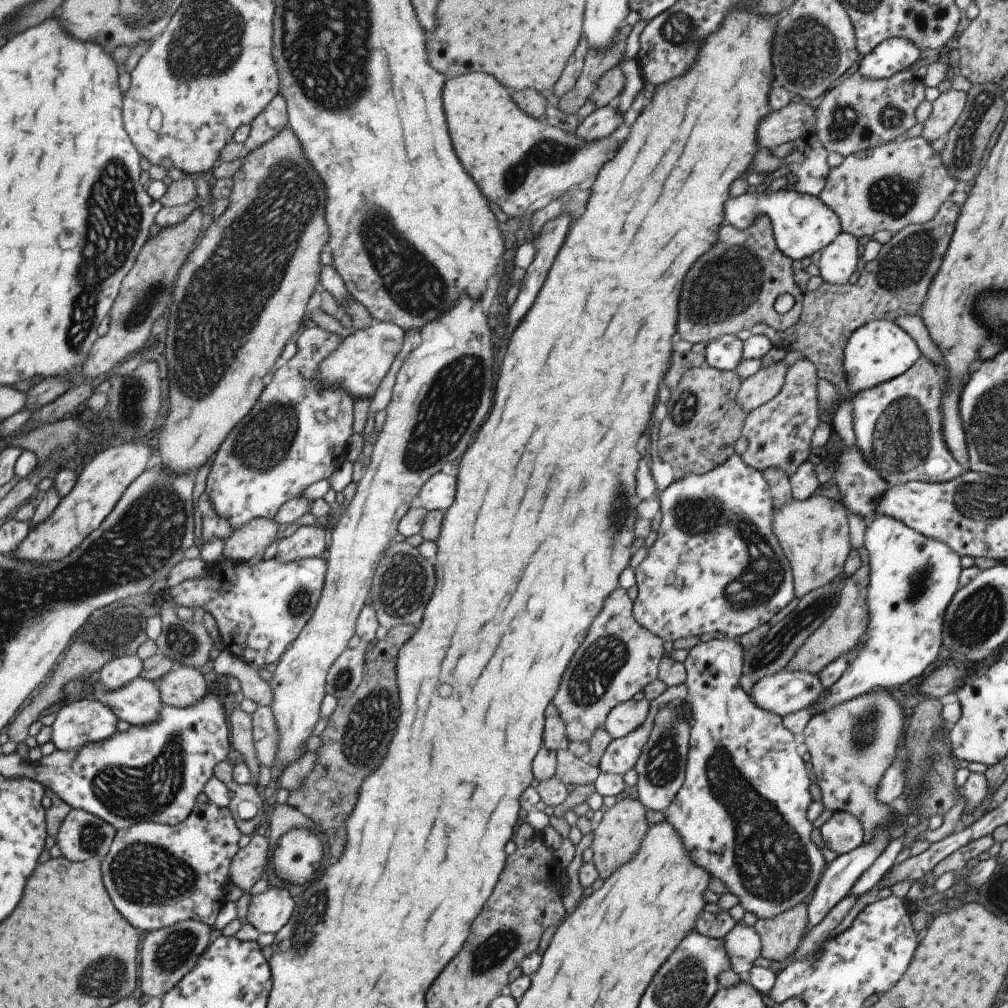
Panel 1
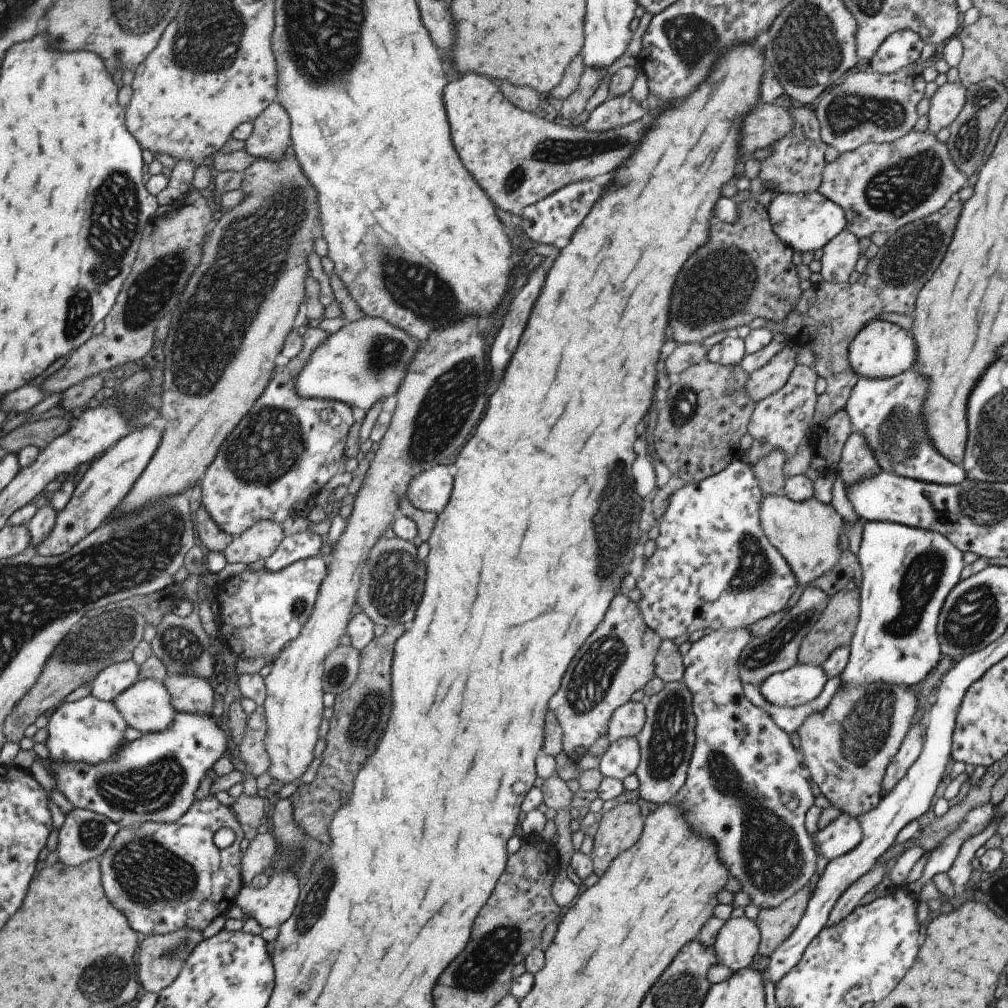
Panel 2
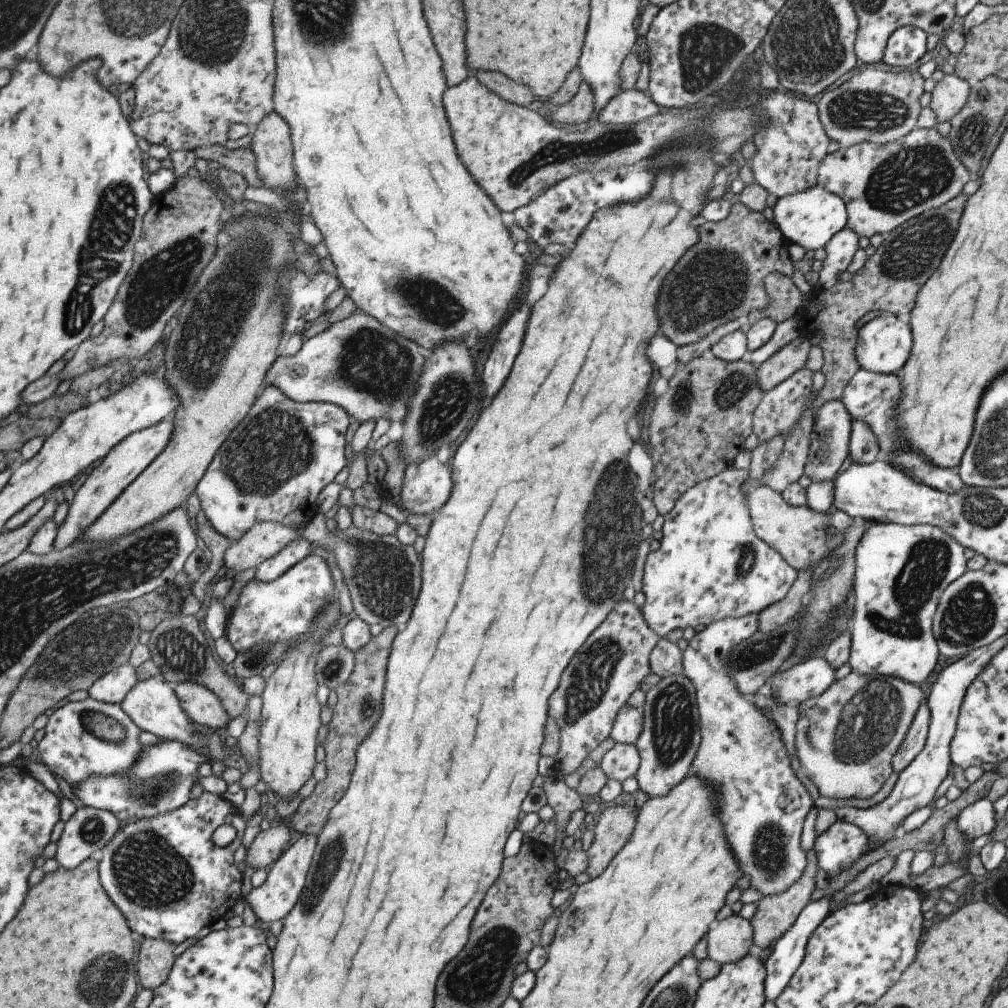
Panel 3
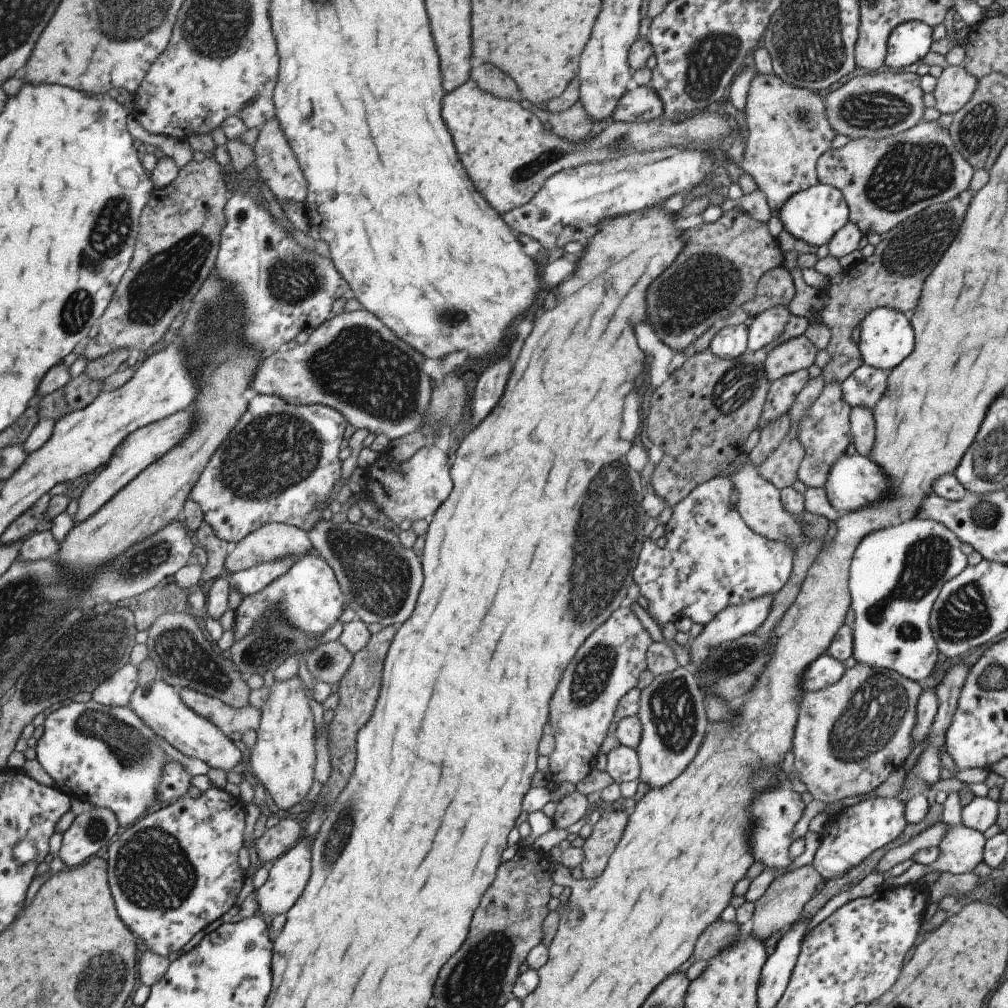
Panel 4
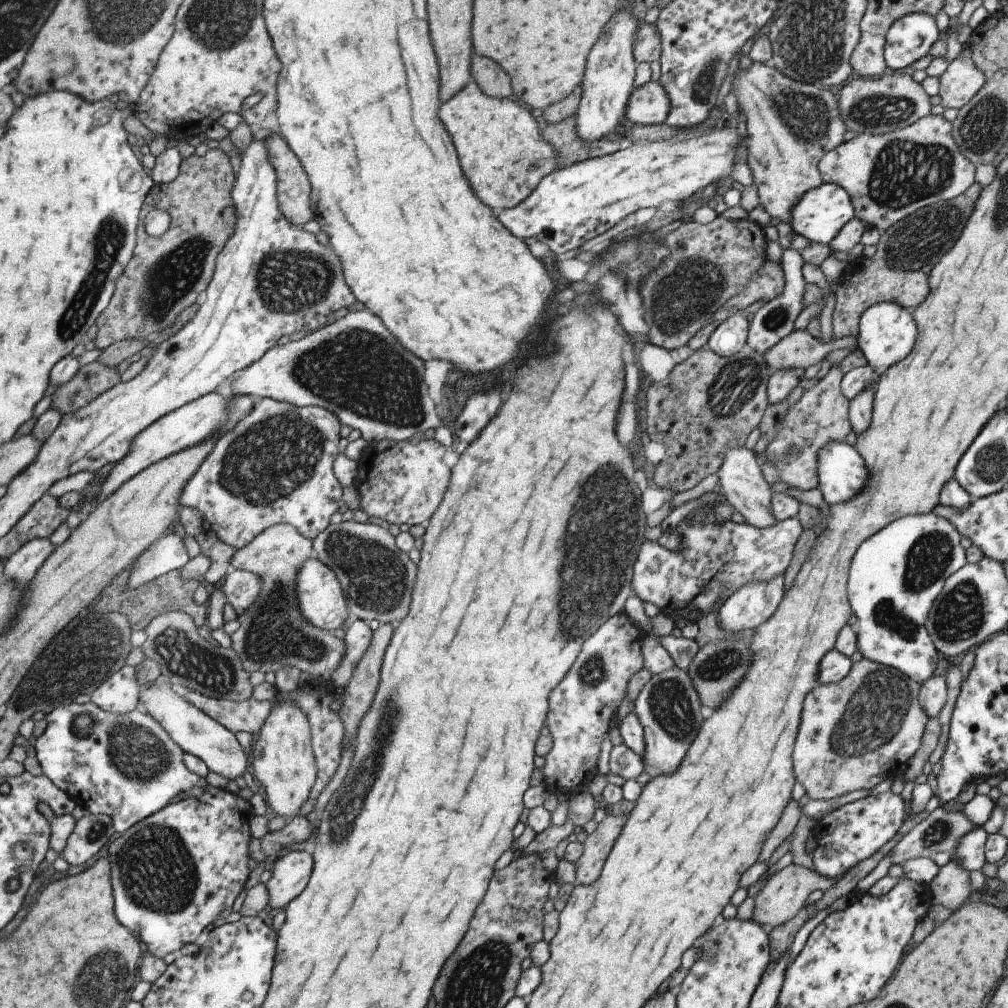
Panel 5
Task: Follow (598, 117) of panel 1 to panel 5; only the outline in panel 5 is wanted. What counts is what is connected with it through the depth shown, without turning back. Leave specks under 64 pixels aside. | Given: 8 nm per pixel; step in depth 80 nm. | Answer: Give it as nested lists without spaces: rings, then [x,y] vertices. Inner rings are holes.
[[[657,81],[637,87],[627,99],[623,116],[632,124],[663,123],[668,112],[668,98]]]

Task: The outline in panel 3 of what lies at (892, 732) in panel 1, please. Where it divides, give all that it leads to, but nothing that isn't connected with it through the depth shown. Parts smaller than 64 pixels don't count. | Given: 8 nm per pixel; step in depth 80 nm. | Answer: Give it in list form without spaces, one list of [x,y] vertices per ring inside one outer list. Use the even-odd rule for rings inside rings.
[[[850,672],[845,675],[845,678],[833,681],[824,693],[798,705],[799,714],[794,734],[795,754],[797,754],[800,764],[803,764],[807,769],[809,779],[813,782],[815,788],[817,788],[819,794],[825,798],[841,798],[841,800],[845,800],[845,798],[863,800],[863,798],[873,796],[892,772],[890,767],[891,758],[893,758],[898,746],[902,743],[903,737],[907,732],[917,709],[920,707],[921,702],[922,693],[918,685],[901,682],[901,680],[894,679],[890,676],[879,676],[876,674],[858,675],[857,673]]]

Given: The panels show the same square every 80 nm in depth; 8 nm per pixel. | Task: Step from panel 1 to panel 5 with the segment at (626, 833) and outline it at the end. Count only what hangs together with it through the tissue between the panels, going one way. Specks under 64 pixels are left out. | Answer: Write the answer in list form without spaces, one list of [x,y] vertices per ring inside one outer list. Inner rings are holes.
[[[616,810],[612,815],[605,815],[597,823],[595,830],[586,834],[582,843],[581,856],[573,863],[576,872],[574,884],[586,885],[597,880],[603,862],[615,839],[619,836],[625,821],[626,815]]]

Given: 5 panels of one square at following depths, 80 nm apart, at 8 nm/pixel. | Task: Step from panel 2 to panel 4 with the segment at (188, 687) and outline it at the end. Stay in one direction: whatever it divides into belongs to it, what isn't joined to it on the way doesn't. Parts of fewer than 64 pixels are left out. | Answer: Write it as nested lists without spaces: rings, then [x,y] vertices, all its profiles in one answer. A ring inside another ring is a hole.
[[[188,688],[179,689],[180,699],[197,716],[207,719],[213,726],[216,726],[223,734],[231,732],[242,733],[247,729],[255,729],[260,721],[260,709],[244,707],[234,709],[223,704],[218,698],[205,693],[197,692]]]

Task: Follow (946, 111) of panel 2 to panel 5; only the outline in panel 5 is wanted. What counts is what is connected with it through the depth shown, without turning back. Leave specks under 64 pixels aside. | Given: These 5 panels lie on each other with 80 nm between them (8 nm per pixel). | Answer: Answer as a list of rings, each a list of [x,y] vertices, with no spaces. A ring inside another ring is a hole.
[[[962,48],[959,57],[948,64],[938,76],[939,104],[943,108],[957,108],[968,101],[983,86],[984,74],[973,64],[969,48]]]

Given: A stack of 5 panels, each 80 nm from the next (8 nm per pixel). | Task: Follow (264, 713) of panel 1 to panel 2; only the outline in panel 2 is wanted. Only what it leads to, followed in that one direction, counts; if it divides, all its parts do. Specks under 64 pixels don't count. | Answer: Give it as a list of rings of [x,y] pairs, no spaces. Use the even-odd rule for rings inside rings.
[[[257,705],[248,717],[246,727],[238,746],[242,772],[250,772],[255,778],[268,770],[270,762],[264,747],[266,720],[262,705]]]

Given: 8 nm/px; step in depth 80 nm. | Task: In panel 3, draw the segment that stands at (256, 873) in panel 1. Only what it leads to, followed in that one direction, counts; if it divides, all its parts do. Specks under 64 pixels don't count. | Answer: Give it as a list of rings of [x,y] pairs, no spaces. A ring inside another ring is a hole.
[[[275,822],[271,828],[259,831],[246,850],[243,863],[256,870],[267,868],[278,858],[294,837],[286,823]]]

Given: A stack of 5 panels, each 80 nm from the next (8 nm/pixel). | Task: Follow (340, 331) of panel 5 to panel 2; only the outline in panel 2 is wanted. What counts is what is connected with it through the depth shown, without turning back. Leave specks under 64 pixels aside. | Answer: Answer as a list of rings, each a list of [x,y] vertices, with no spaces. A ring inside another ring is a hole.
[[[364,316],[357,322],[340,326],[335,334],[330,334],[314,349],[302,366],[301,372],[293,377],[294,389],[300,397],[338,400],[353,408],[354,413],[363,414],[377,401],[385,397],[394,398],[415,350],[417,346],[409,340],[409,336],[403,330],[397,330],[396,326],[391,326],[383,319]]]

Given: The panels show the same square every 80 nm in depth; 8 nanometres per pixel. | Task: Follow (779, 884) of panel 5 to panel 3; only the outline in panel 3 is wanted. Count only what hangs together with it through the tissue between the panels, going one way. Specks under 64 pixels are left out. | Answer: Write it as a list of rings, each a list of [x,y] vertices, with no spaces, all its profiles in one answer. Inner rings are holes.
[[[811,855],[803,874],[792,885],[789,885],[784,891],[776,895],[766,896],[757,901],[757,910],[749,920],[753,927],[752,942],[755,950],[763,950],[763,948],[771,946],[773,942],[781,938],[784,932],[791,928],[797,915],[811,900],[812,890],[816,886],[814,882],[815,867],[815,858]]]

